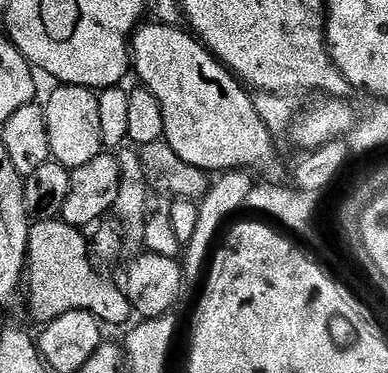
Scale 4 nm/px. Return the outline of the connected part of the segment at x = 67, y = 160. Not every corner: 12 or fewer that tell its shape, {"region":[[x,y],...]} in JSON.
{"region":[[93,88],[44,100],[50,154],[73,170],[103,155]]}

